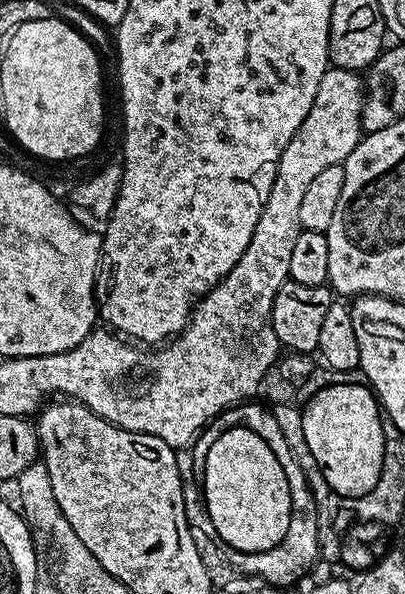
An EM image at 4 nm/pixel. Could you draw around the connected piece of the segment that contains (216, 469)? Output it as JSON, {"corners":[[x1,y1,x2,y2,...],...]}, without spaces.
{"corners":[[231,429,209,450,201,468,201,498,215,528,214,536,228,550,269,551,289,531,290,495,285,473,264,439,251,429]]}

